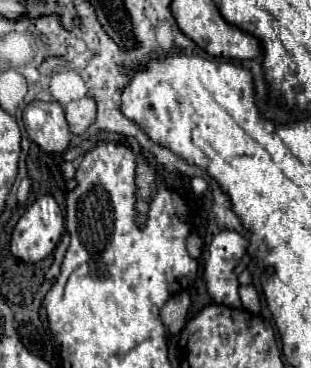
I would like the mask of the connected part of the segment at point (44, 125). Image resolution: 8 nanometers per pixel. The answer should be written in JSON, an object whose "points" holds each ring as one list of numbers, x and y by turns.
{"points":[[31,102,23,120,29,138,45,152,63,152,69,146,71,132,65,120,65,108,59,102]]}

